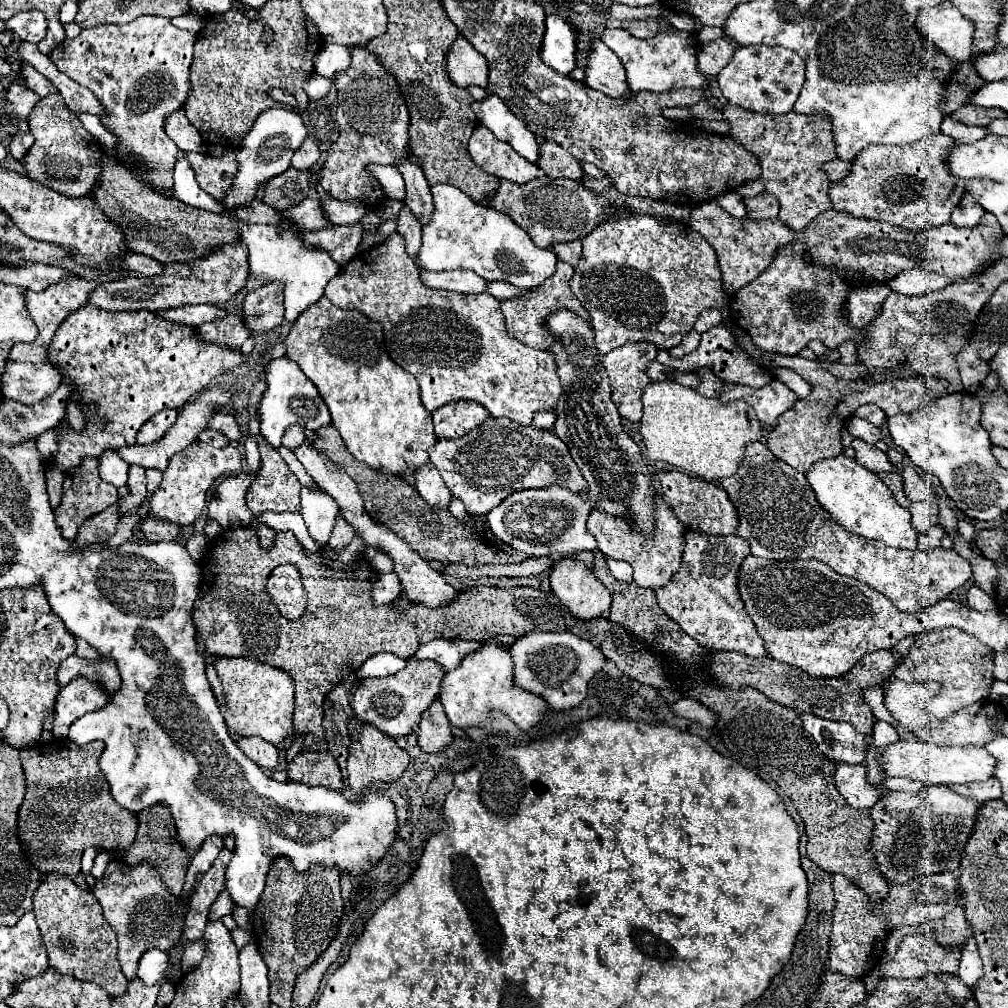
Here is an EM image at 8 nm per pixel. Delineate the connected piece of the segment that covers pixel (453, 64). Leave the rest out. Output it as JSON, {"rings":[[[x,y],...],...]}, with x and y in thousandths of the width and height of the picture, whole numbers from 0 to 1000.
{"rings":[[[454,37],[444,53],[444,74],[454,86],[482,86],[484,63],[460,37]]]}

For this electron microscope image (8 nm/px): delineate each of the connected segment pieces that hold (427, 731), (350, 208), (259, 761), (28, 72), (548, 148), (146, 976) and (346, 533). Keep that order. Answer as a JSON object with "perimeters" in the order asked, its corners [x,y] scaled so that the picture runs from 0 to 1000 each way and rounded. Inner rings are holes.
{"perimeters":[[[[433,693],[421,707],[415,719],[415,739],[423,747],[435,747],[448,737],[446,715],[440,707],[438,697]]],[[[321,197],[317,199],[317,205],[323,217],[331,223],[355,221],[367,209],[367,207],[361,207],[361,201],[341,201],[335,197]]],[[[238,731],[234,733],[234,739],[242,745],[242,749],[246,753],[250,753],[256,761],[262,761],[262,763],[268,763],[272,765],[274,763],[274,757],[276,757],[276,743],[262,735],[260,731]]],[[[22,61],[22,64],[20,64],[20,74],[22,74],[22,78],[24,78],[24,84],[26,84],[30,90],[38,92],[40,96],[46,96],[46,94],[54,92],[52,82],[48,82],[48,78],[44,78],[44,74],[40,74],[36,68],[32,68],[30,63],[24,63],[24,61]]],[[[540,140],[536,146],[536,160],[534,166],[544,174],[544,176],[562,176],[562,178],[571,178],[575,180],[579,176],[577,162],[569,158],[567,152],[558,148],[550,140]]],[[[147,941],[145,947],[137,953],[137,969],[145,977],[153,977],[163,969],[163,963],[167,961],[167,949],[163,943],[157,941]]],[[[333,515],[333,521],[329,525],[329,543],[331,545],[337,545],[337,543],[343,543],[347,537],[351,535],[351,525],[349,521],[343,519],[343,515]]]]}

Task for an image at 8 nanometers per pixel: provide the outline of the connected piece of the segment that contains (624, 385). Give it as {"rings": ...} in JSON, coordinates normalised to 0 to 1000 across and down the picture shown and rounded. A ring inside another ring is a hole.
{"rings":[[[621,340],[619,344],[613,344],[611,348],[605,348],[603,352],[599,352],[599,360],[601,360],[601,368],[605,374],[605,382],[607,382],[607,398],[611,400],[615,414],[633,420],[637,414],[637,388],[643,380],[647,380],[647,376],[641,372],[643,360],[651,356],[651,344],[647,344],[645,340]]]}

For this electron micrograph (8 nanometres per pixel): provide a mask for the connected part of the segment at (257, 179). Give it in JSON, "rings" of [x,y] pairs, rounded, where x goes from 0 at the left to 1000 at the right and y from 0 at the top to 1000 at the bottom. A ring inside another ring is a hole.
{"rings":[[[270,106],[270,108],[262,110],[262,112],[258,112],[256,118],[252,120],[250,128],[246,130],[246,134],[242,134],[238,150],[234,150],[236,172],[230,178],[230,186],[216,199],[226,209],[236,207],[236,205],[244,205],[248,199],[254,197],[254,189],[256,189],[258,182],[268,180],[270,176],[282,172],[288,166],[288,158],[290,158],[292,150],[300,144],[300,140],[305,135],[306,129],[302,126],[300,116],[294,114],[292,110],[286,110],[282,106]]]}

